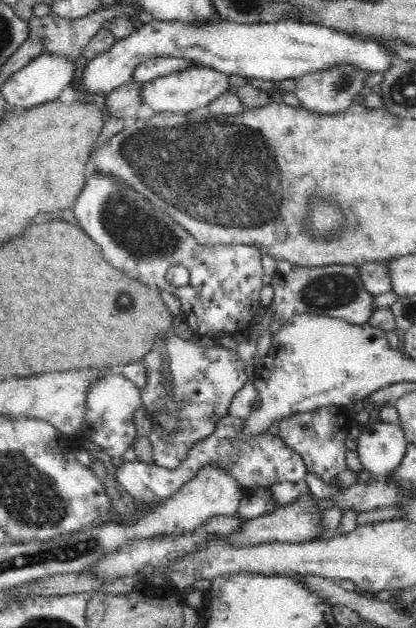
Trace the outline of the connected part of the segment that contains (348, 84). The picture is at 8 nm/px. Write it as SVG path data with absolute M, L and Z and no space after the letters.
M337 65L325 71L315 71L297 79L296 97L303 108L319 115L344 113L353 97L364 88L363 79L370 75L352 65Z

